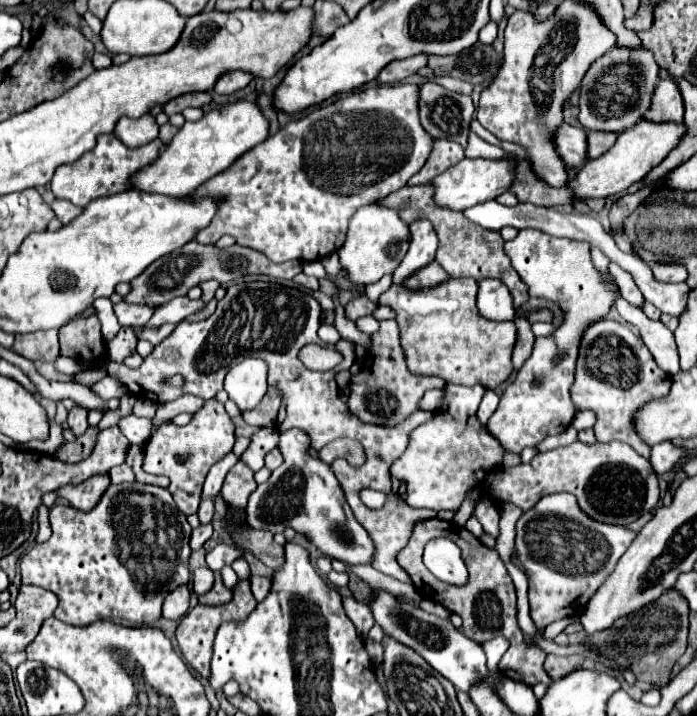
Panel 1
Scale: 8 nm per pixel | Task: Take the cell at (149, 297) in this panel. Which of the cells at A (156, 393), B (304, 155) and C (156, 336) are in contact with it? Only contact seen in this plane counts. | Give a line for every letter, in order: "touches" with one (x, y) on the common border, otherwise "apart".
A: touches (280, 280)
B: touches (267, 255)
C: apart

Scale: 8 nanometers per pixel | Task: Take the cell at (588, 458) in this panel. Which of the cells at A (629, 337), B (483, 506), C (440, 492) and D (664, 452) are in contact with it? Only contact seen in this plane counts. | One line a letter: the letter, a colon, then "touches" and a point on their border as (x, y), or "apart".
A: touches (626, 443)
B: touches (492, 497)
C: touches (488, 474)
D: touches (652, 466)

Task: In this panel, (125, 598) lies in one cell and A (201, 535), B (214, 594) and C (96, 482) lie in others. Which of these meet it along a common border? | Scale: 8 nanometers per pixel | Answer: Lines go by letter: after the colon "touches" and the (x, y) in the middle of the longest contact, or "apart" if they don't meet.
A: touches (189, 540)
B: apart
C: touches (78, 508)

